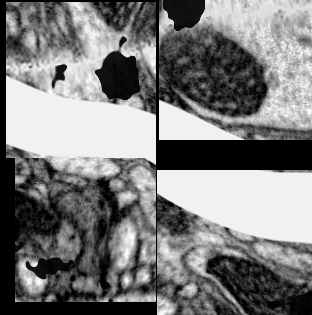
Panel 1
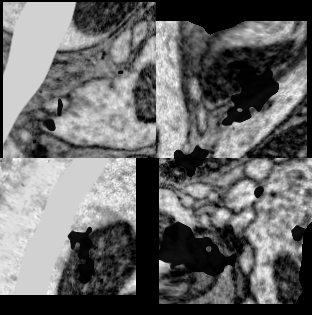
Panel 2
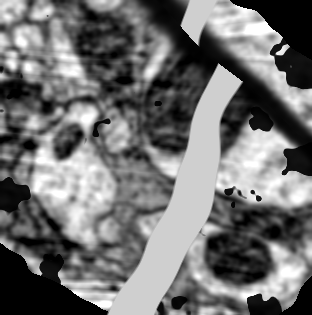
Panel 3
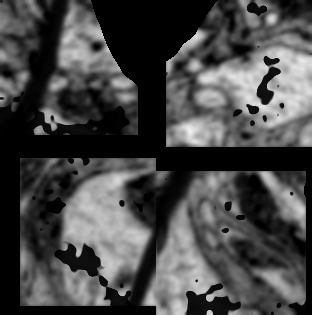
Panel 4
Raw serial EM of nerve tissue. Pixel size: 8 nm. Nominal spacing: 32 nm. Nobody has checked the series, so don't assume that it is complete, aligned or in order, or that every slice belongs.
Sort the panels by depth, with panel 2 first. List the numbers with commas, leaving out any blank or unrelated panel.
2, 3, 4, 1

